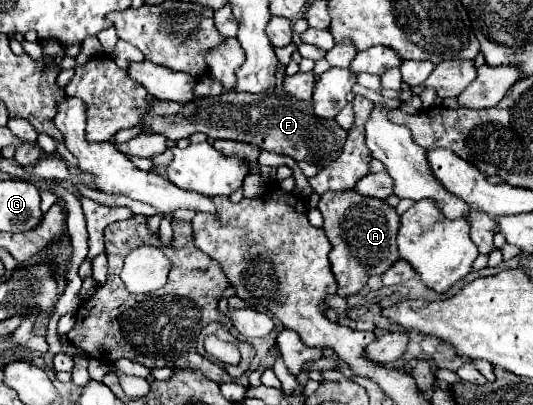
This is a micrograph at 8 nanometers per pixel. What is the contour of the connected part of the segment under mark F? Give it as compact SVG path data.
M278 70L276 74L276 86L270 90L264 90L260 94L244 94L244 92L224 92L222 96L214 98L196 98L188 104L176 104L176 102L156 102L152 100L152 110L148 112L148 118L144 118L144 128L150 128L152 132L164 134L170 140L182 140L190 138L196 132L202 132L214 140L240 140L254 146L260 146L262 150L286 154L294 160L306 160L318 168L328 166L328 162L334 162L340 156L340 150L344 148L348 132L338 126L336 120L326 120L314 114L312 102L302 102L284 92L282 88L284 72Z

